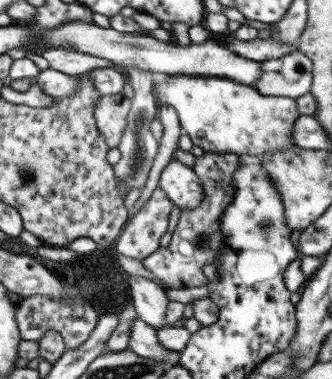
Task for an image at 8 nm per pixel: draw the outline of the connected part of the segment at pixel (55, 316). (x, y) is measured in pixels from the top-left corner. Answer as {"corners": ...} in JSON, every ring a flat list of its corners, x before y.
{"corners":[[63,282,70,298,68,300,53,300,44,294,33,294,24,297,21,304,16,307,16,322,21,338,23,340,38,341,45,336,47,331,59,332,66,343,66,348,73,350,79,348,89,338,91,332,97,325,99,314,84,301,76,290]]}

